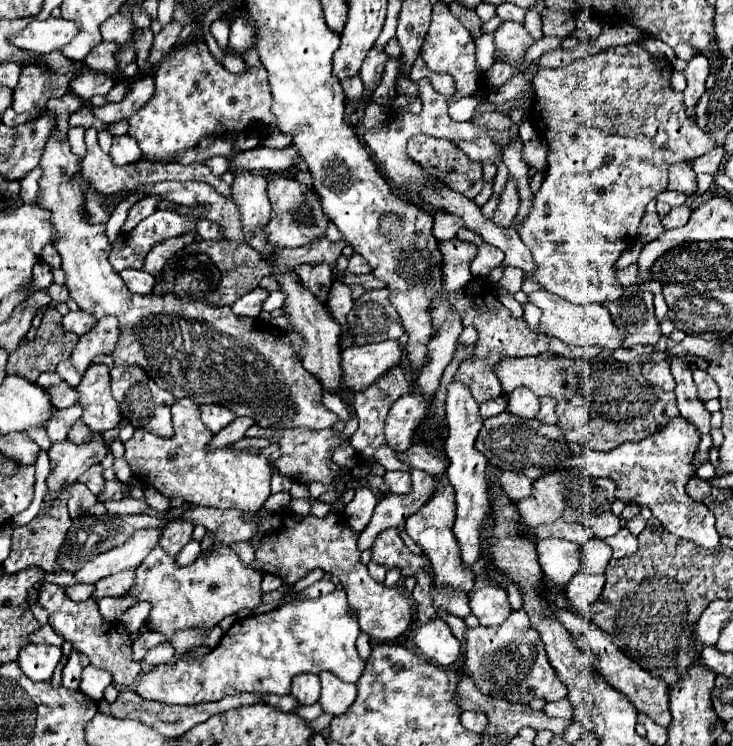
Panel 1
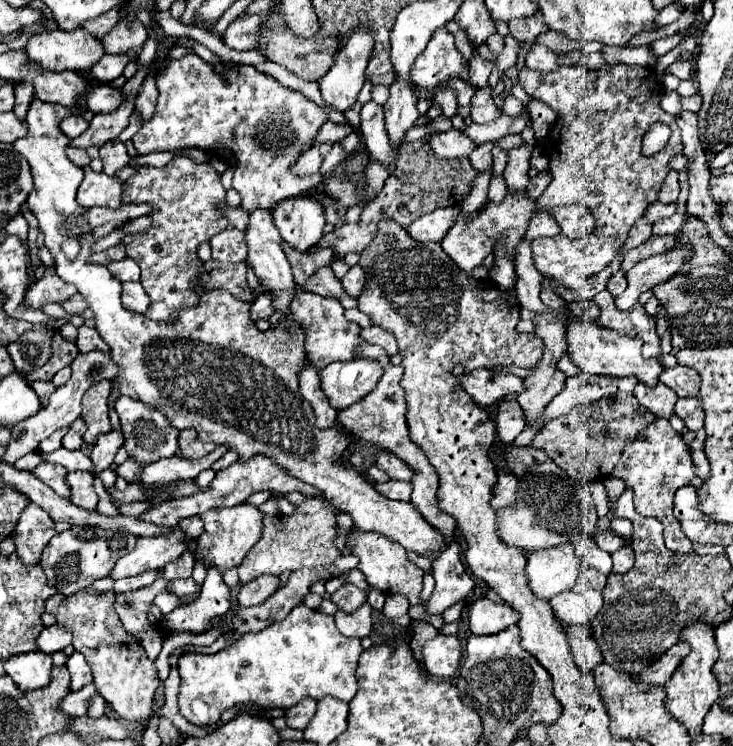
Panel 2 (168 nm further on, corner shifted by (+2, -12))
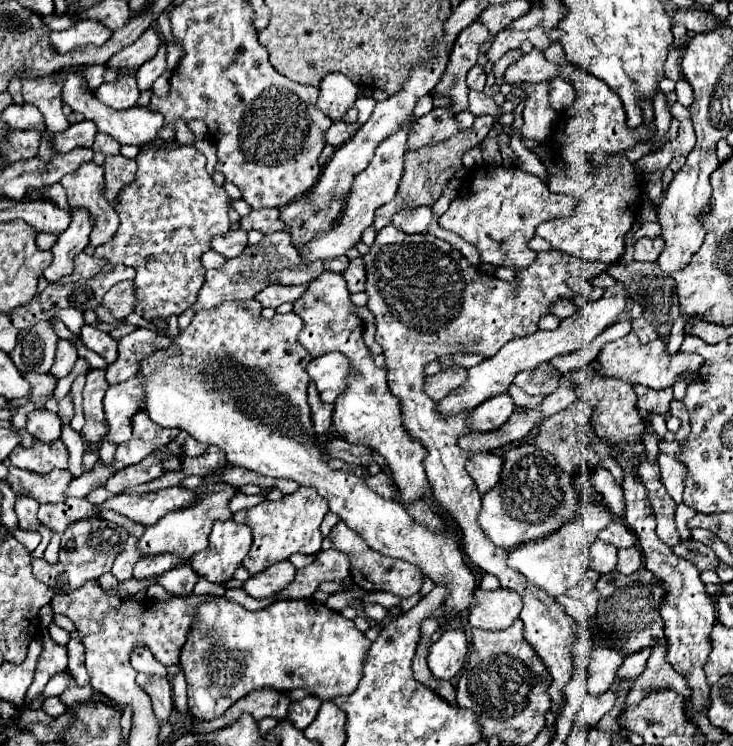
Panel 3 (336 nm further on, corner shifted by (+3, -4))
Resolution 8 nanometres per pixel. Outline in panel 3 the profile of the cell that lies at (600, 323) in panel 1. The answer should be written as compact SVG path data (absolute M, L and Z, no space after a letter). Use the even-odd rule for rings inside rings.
M629 332L625 338L613 340L603 346L603 350L597 356L597 362L601 364L601 374L605 376L621 376L621 380L631 382L631 384L643 384L647 388L663 390L671 388L681 376L689 376L691 382L701 382L701 366L703 358L699 354L685 354L685 352L667 352L667 342L665 340L655 340L651 344L641 344L639 338Z

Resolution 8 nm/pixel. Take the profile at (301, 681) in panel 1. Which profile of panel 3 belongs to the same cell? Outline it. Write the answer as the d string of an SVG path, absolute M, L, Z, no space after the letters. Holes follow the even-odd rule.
M307 696L299 702L291 702L287 718L293 722L295 728L305 730L315 720L315 716L319 712L319 706L321 706L321 700L317 696Z

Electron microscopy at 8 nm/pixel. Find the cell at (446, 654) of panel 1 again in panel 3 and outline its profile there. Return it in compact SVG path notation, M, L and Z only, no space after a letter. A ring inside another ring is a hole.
M447 630L429 648L429 668L435 678L451 680L463 666L469 652L467 638L461 630Z

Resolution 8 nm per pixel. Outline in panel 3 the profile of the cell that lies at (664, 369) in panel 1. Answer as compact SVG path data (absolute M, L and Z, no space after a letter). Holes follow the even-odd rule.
M635 386L635 394L639 396L637 408L641 408L641 412L645 414L667 414L669 412L669 402L673 392L669 388L665 390L651 390L645 386Z

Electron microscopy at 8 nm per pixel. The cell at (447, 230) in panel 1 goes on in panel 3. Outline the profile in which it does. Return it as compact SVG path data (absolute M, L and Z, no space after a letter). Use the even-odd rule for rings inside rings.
M419 206L419 208L407 208L401 212L395 212L391 218L391 224L397 226L399 230L407 234L425 234L427 226L433 218L433 212L429 206Z

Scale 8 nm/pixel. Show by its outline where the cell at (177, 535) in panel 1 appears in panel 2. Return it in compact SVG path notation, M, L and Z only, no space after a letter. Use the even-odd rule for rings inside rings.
M186 550L180 558L176 558L176 560L170 562L170 564L166 564L166 566L162 568L162 574L164 574L168 580L190 578L192 568L194 568L194 554L192 554L190 550Z

